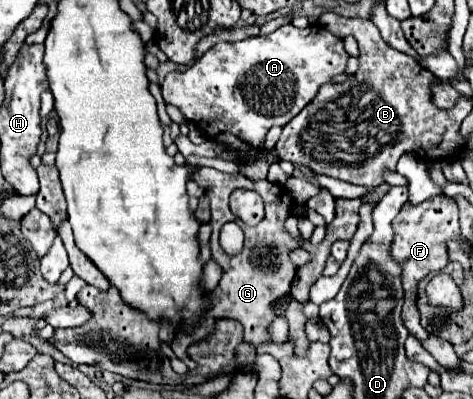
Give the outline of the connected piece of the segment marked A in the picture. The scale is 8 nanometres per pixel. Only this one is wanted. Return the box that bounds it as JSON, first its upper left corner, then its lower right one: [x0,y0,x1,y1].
[162,24,348,180]

